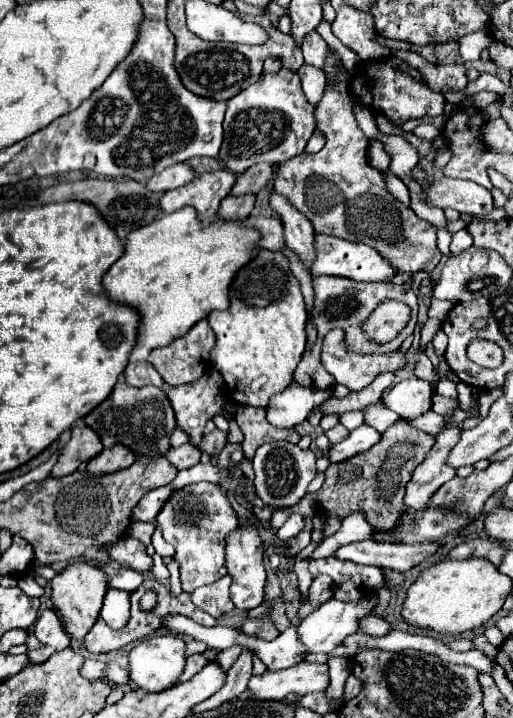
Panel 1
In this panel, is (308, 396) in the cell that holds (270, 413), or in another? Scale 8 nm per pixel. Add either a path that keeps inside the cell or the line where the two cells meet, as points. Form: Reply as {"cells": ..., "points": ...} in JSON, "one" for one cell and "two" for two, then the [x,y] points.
{"cells":"one","points":[[283,415]]}

